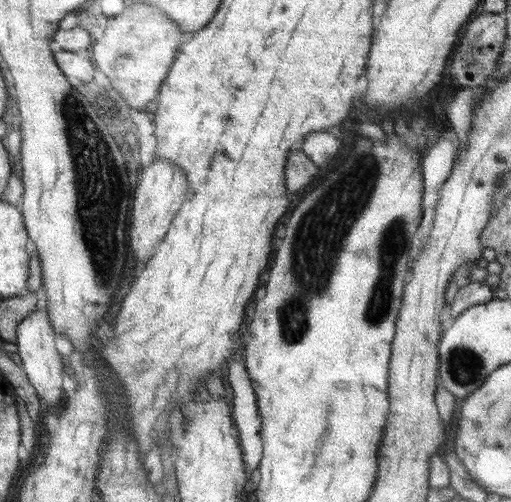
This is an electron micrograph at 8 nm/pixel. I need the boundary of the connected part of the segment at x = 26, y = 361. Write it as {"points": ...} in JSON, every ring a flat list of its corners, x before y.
{"points":[[40,307,24,323,20,323,18,329,18,347,20,347,20,357,22,357,22,367,26,369,30,381,38,389,38,395,50,403,58,405,64,399,64,387,62,387,62,375,64,375,64,361,60,355,60,349,56,345,56,325,52,323,52,313,48,307]]}

